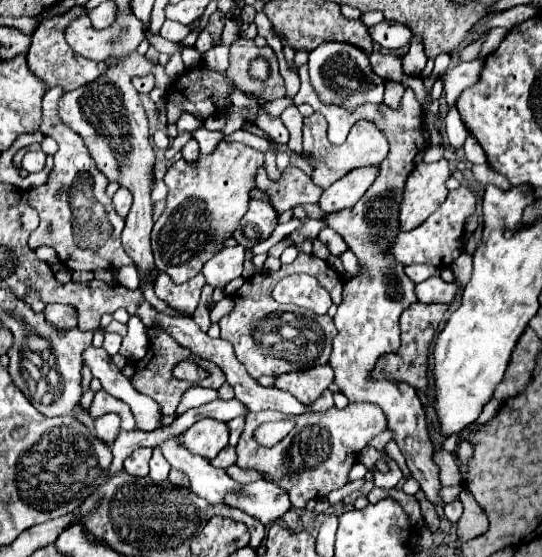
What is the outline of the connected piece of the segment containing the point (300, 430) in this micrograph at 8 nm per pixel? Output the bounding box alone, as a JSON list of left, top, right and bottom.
[237,404,387,508]

